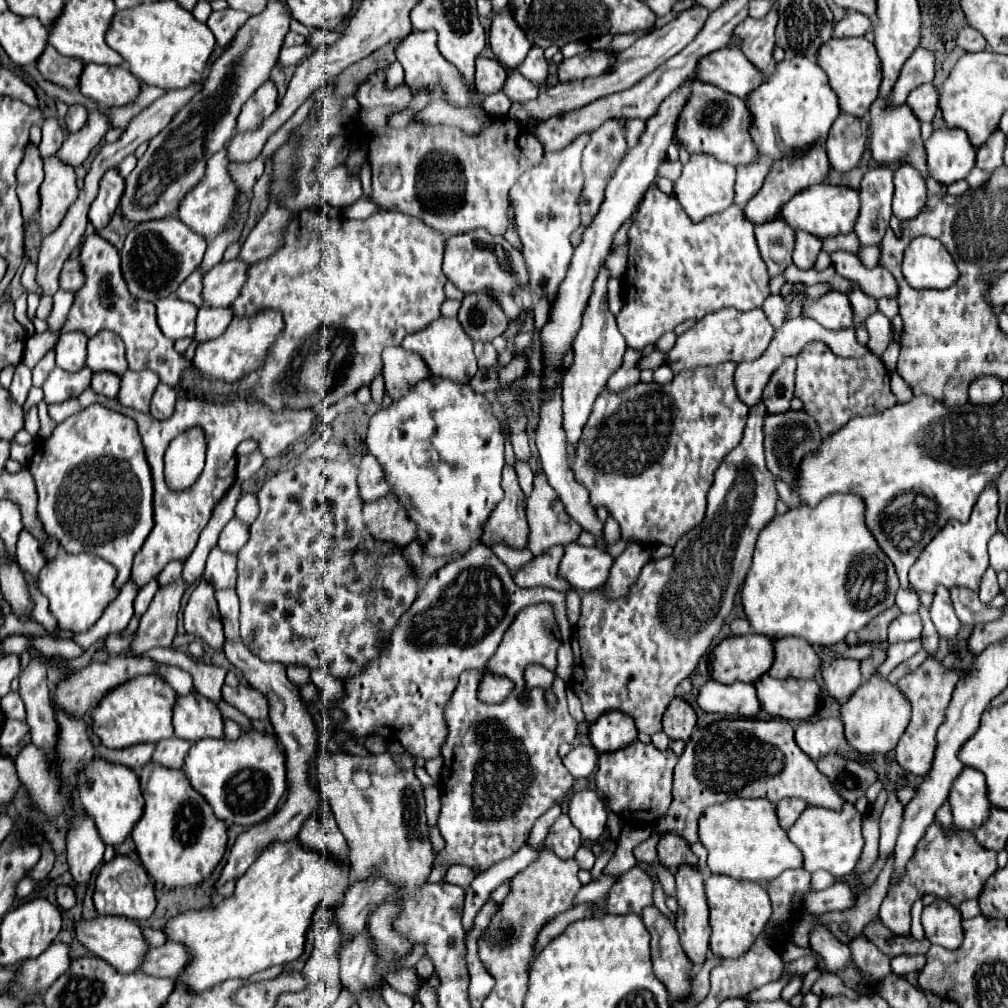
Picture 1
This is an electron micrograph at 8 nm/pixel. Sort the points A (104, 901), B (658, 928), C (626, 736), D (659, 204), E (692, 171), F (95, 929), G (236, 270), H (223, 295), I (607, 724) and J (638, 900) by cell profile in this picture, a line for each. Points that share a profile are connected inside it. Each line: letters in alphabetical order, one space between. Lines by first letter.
A
B
C I
D
E
F
G H
J

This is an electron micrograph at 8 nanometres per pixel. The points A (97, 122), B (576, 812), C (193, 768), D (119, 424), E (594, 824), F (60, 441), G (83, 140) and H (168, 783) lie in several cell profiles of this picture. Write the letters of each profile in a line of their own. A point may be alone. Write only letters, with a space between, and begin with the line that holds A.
A G
B E
C
D F
H

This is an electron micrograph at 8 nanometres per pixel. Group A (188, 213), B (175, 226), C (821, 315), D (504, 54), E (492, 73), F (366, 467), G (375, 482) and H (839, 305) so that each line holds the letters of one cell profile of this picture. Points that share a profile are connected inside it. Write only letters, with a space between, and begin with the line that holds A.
A
B
C H
D
E
F G

